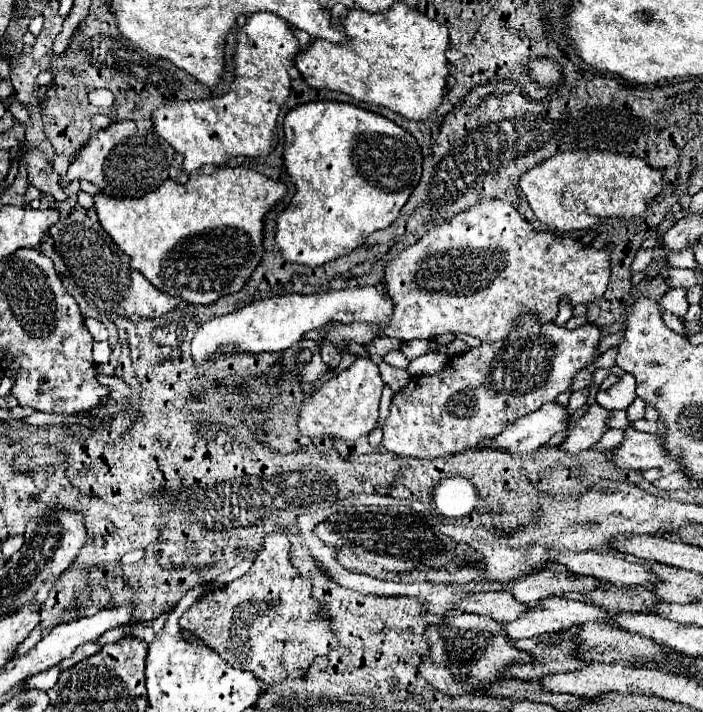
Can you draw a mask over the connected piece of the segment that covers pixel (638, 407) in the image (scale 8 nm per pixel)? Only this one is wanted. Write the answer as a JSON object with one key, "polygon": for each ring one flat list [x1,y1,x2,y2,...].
{"polygon":[[635,397,635,401,633,401,633,403,629,405,629,409,627,409,627,417,629,417,629,421,633,421,633,419,641,419,643,413,645,413,645,401,643,401,641,397]]}

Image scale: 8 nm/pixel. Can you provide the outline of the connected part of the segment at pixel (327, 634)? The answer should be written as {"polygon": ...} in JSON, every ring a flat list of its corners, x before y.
{"polygon":[[285,533,267,535,263,539,263,547,259,555,255,557,251,569,243,577,235,579,223,589,207,593,199,601,195,601,179,619,179,625,185,631,191,631,203,643,217,649,219,655,229,665,251,671,255,677,259,677,267,685,281,683,285,679,303,677,309,663,315,657,327,655,337,645,337,639,327,625,325,613,319,609,319,603,311,599,311,583,307,579,301,579,299,573,291,567,289,549,291,549,291,543]]}

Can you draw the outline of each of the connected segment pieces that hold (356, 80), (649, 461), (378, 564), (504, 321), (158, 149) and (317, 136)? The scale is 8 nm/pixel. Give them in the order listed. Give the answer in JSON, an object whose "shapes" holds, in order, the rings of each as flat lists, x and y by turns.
{"shapes":[[[403,1,393,3,383,13,351,11,337,3,331,9,331,25,349,39,341,45,313,39,293,59,307,85,347,93,353,99,387,107,413,121,427,119,441,105,445,79,449,75,445,57,449,31,445,25,413,11]],[[631,425,625,429,625,441,617,445,613,463,621,469,663,469,665,473,681,469,677,459,669,457,665,451,665,437,647,435,635,431]],[[351,505,333,513,329,519,315,525,313,535,337,551,337,561,349,569,385,581,431,581,463,585,475,579,485,579,483,559,465,543,453,543,417,509,395,505]],[[483,199,477,205,473,205,471,209,455,215,451,221,433,227,419,243,407,247,403,253,399,253,399,257,395,261,391,261,385,267,385,283,387,283,387,295,393,299,395,311,393,311,393,321,385,327,385,335,389,337,397,337,403,341,411,341,411,339,433,339,441,333,453,333,453,331,461,331,467,335,473,335,481,341,501,341,509,335,509,331,515,327,517,317,521,313,529,313,529,311,537,311,541,317,541,323,555,319,557,317,557,303,561,297,567,297,573,305,577,303,591,303,595,299,599,299,605,289,607,289,607,281,609,281,609,251,607,249,589,249,583,247,581,243,573,241,571,237,555,237,553,233,545,233,545,231,535,231,517,211,511,203,505,203,501,199]],[[115,121,87,139,71,161,63,181,87,179,111,197,141,197,157,189,169,177,173,155,171,145,153,131,141,131,133,121]],[[309,101,293,107,283,121,285,171,295,185,295,195,287,209,275,217,275,243,289,263,309,267,323,265,359,247,367,235,385,229,407,203,421,177,421,149,417,141,387,117,341,101]]]}

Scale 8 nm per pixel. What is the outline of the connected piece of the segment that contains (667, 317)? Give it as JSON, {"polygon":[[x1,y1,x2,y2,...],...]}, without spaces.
{"polygon":[[663,311,662,319,667,327,669,327,672,331,679,334,684,334,684,325,681,318,678,318,669,312]]}

